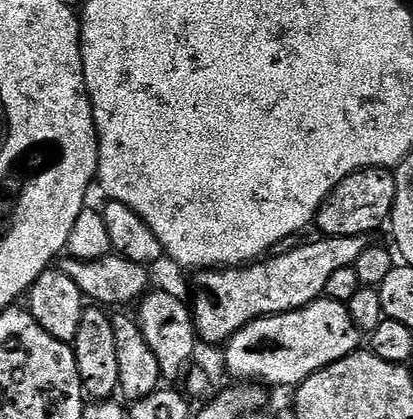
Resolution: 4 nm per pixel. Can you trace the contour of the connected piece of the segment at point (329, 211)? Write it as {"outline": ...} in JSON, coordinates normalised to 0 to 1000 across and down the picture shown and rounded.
{"outline":[[[884,403],[850,413],[809,456],[792,468],[787,484],[763,511],[760,535],[772,537],[782,566],[855,561],[889,566],[947,516],[956,473],[956,427],[935,403]]]}

